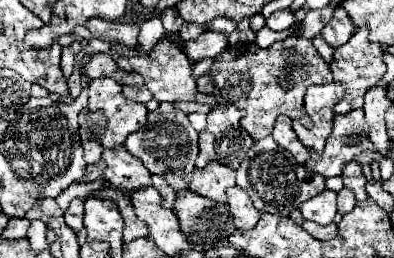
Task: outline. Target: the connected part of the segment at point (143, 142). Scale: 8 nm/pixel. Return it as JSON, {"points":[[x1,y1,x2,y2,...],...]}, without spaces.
{"points":[[162,102,158,110,148,114,148,122,126,138,126,148,138,156,152,174,160,174,178,192,188,188,194,172,194,162,198,158,198,132,190,126,188,116,180,112,174,104]]}

